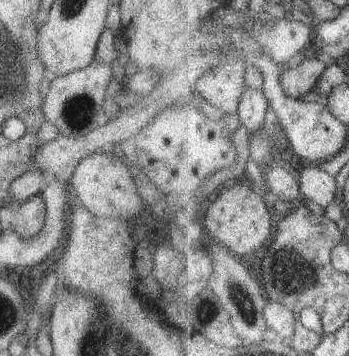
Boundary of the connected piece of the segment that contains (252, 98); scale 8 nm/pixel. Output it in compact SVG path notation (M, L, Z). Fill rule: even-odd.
M249 88L249 90L243 92L236 114L239 123L248 130L249 134L263 128L263 124L265 124L265 114L267 114L269 105L270 102L265 91Z

